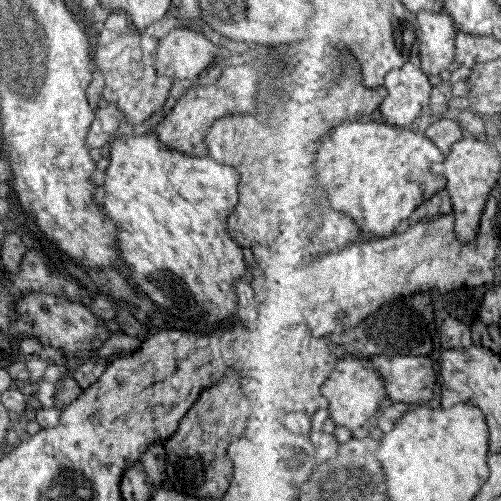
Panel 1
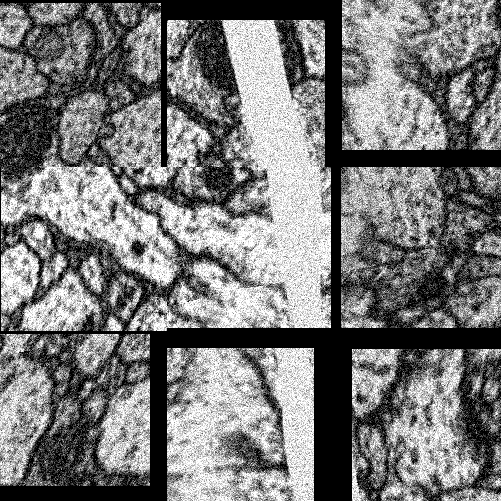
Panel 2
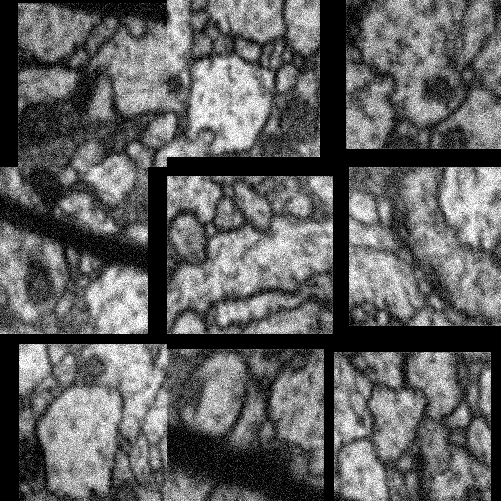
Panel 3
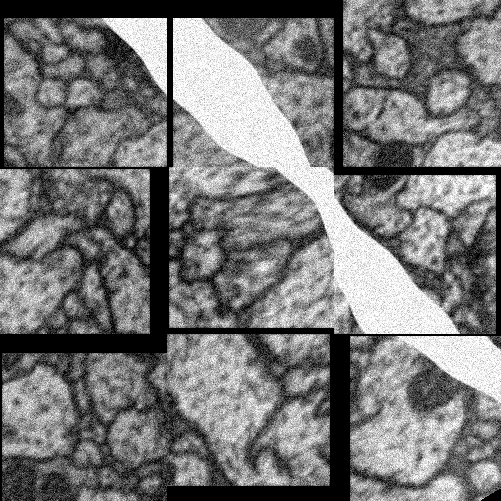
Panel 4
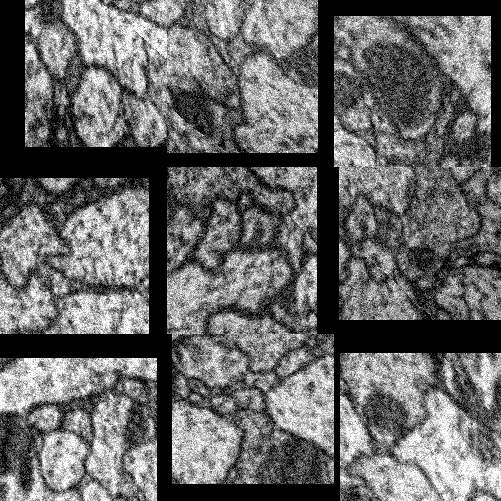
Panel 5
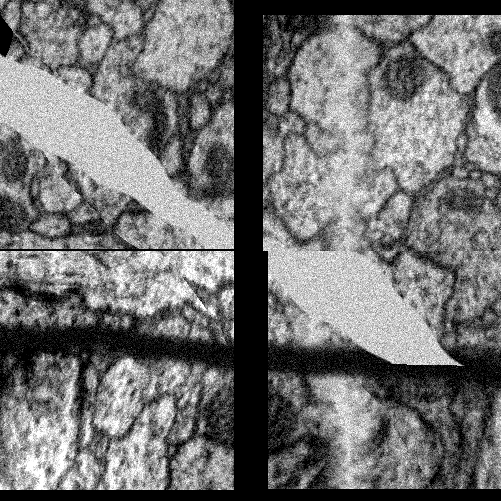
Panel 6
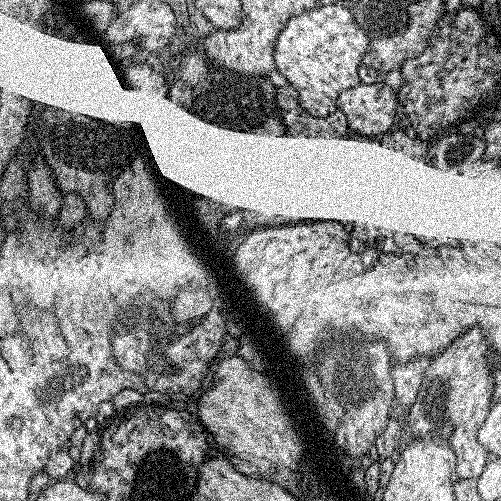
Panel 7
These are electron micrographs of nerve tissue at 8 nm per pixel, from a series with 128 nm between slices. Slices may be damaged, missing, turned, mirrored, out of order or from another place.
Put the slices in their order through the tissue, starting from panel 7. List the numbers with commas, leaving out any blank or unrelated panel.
7, 6, 5, 4, 3, 2, 1

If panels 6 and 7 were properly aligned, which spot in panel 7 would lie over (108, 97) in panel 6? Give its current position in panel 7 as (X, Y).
(473, 431)

